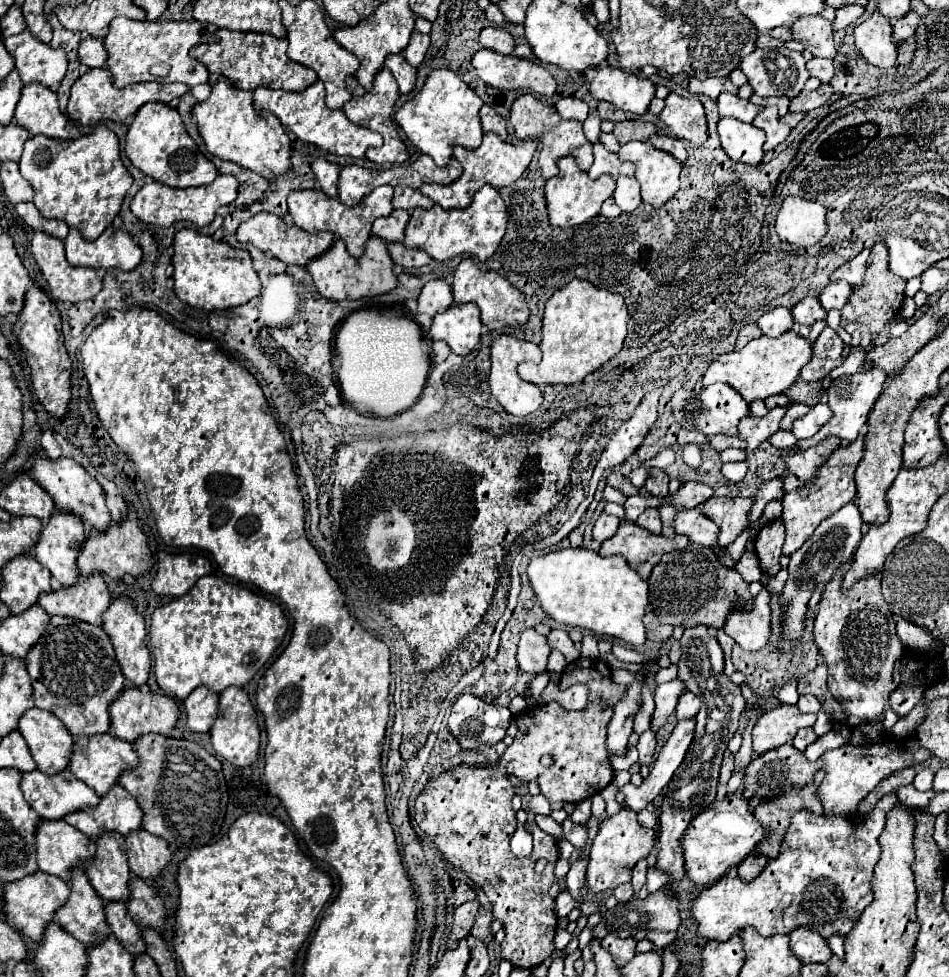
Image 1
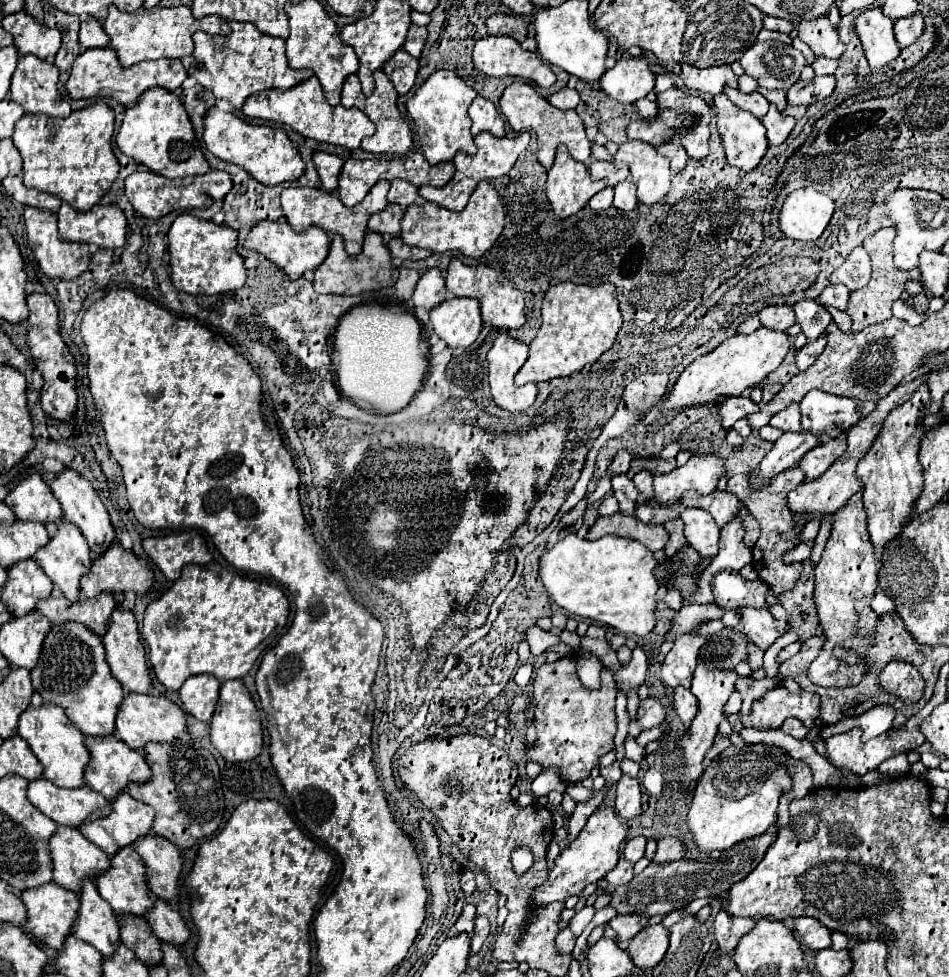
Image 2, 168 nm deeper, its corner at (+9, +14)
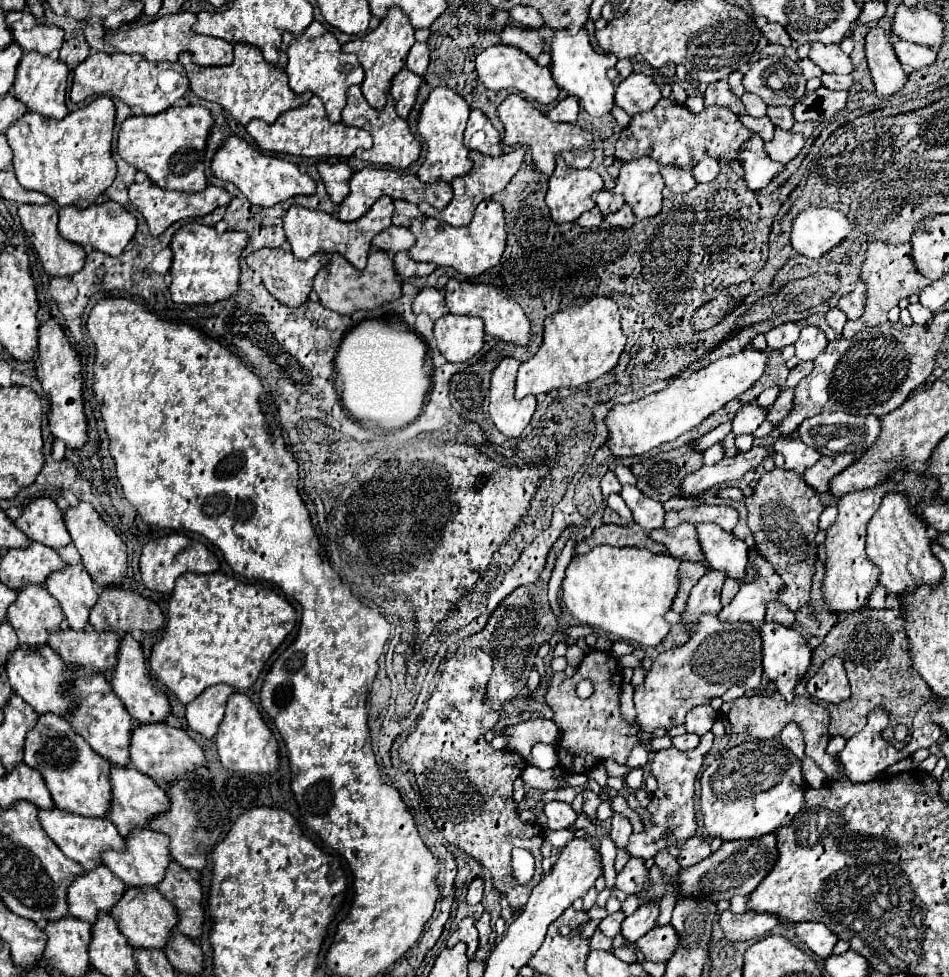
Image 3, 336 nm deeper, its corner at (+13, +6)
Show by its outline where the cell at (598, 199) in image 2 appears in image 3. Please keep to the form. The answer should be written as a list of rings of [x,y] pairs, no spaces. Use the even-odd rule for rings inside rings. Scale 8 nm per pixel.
[[[594,207],[594,209],[586,211],[586,213],[582,213],[576,223],[578,223],[580,227],[590,227],[590,229],[594,229],[594,227],[598,227],[598,225],[602,223],[602,213],[598,211],[598,207]]]

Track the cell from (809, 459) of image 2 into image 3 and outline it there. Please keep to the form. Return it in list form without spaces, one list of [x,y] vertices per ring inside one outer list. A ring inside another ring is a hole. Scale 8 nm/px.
[[[838,453],[834,457],[820,457],[816,465],[806,469],[804,481],[814,487],[818,493],[826,493],[830,487],[832,477],[842,473],[844,469],[850,467],[850,463],[856,461],[854,453]]]

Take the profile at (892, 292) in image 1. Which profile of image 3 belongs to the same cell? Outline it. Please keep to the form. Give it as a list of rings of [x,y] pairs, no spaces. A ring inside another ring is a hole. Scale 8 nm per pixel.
[[[874,241],[868,249],[868,257],[864,261],[862,277],[868,289],[868,303],[864,309],[864,315],[858,321],[848,321],[844,327],[842,337],[850,339],[854,337],[860,329],[864,327],[876,327],[888,321],[888,311],[900,303],[900,299],[908,299],[910,295],[918,295],[926,285],[932,281],[922,277],[918,269],[914,269],[914,259],[910,253],[910,243],[900,243],[900,245],[888,245],[882,241]]]

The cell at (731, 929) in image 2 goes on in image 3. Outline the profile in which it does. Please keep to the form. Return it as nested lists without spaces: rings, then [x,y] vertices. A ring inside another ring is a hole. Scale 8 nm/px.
[[[724,911],[720,917],[720,927],[724,937],[730,941],[748,941],[770,933],[778,925],[778,917],[772,913],[742,913],[736,915],[732,911]]]

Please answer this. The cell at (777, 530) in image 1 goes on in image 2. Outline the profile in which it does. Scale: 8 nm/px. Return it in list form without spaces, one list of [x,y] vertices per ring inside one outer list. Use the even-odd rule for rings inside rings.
[[[792,467],[780,475],[776,475],[770,483],[770,487],[766,487],[764,491],[750,491],[748,489],[748,475],[734,475],[728,479],[728,485],[732,485],[732,491],[740,497],[740,501],[744,501],[750,509],[750,513],[758,519],[760,527],[762,527],[762,533],[760,533],[760,539],[756,541],[756,545],[752,547],[752,567],[756,569],[758,577],[762,581],[766,581],[766,585],[770,585],[770,589],[774,591],[776,597],[780,597],[780,593],[784,593],[786,589],[790,589],[796,579],[800,577],[800,571],[802,571],[802,565],[800,563],[792,563],[792,565],[784,565],[782,561],[782,553],[786,549],[792,549],[798,541],[796,541],[796,535],[802,531],[804,525],[796,523],[794,519],[794,513],[788,509],[788,503],[786,503],[786,495],[788,491],[792,491],[794,487],[798,487],[802,481],[804,481],[804,473],[798,469],[798,467]]]

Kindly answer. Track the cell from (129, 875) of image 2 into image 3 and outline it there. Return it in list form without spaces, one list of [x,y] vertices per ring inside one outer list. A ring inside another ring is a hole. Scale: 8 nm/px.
[[[128,887],[128,891],[120,899],[120,903],[114,907],[112,917],[116,919],[122,935],[128,939],[128,943],[132,947],[142,947],[142,949],[164,949],[178,923],[176,907],[156,887],[154,889],[152,887],[150,889]]]

